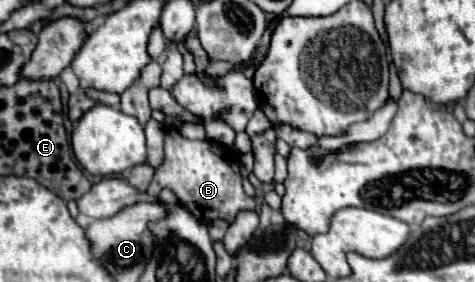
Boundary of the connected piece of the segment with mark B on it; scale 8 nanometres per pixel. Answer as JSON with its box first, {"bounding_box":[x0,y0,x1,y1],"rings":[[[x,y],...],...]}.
{"bounding_box":[146,128,256,224],"rings":[[[166,128],[164,154],[164,164],[156,170],[146,190],[150,196],[158,196],[164,188],[172,190],[178,202],[186,210],[192,210],[194,216],[204,224],[210,224],[214,220],[234,222],[240,210],[256,208],[256,200],[250,198],[242,188],[240,160],[230,152],[230,148],[218,146],[212,140],[190,140],[184,138],[178,128]]]}

